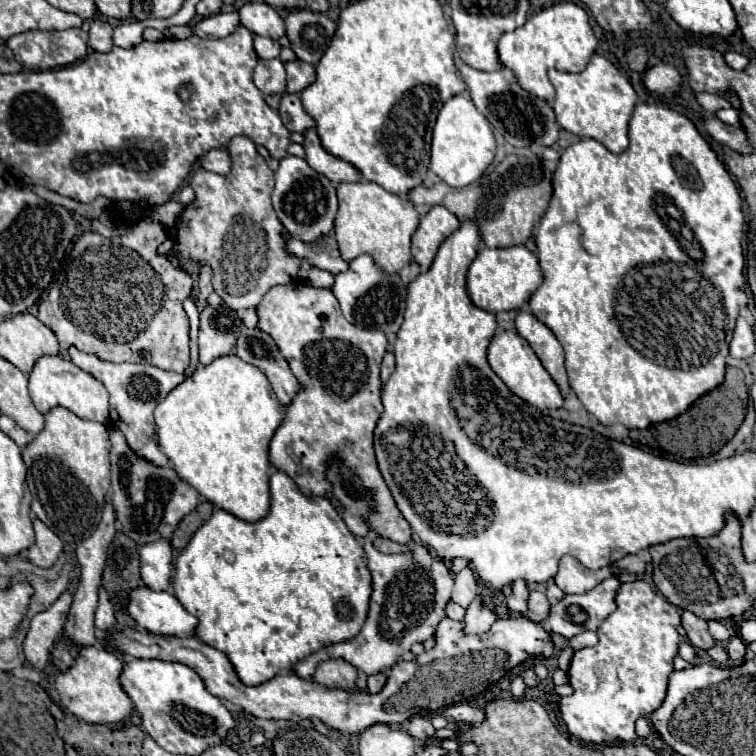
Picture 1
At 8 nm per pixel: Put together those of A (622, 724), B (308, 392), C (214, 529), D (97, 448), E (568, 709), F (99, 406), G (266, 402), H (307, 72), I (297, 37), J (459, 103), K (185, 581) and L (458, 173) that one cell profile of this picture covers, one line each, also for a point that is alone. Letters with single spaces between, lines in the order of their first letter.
A E
B
C K
D
F
G
H
I
J L

